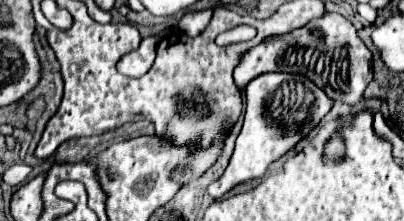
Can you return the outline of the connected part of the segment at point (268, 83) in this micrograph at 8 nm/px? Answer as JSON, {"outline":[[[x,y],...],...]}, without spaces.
{"outline":[[[261,74],[257,76],[255,80],[251,80],[245,88],[245,98],[247,98],[247,108],[245,108],[245,122],[243,122],[243,128],[237,136],[237,142],[235,142],[235,152],[229,160],[229,166],[227,170],[223,172],[223,176],[209,184],[207,186],[207,192],[211,198],[223,198],[227,192],[231,192],[235,186],[251,180],[251,178],[263,178],[265,176],[265,170],[275,162],[279,160],[281,156],[285,156],[297,142],[302,140],[309,132],[314,128],[323,117],[333,108],[333,100],[319,88],[313,90],[313,96],[315,96],[315,102],[313,102],[313,116],[311,116],[311,122],[301,126],[299,130],[293,130],[293,132],[281,132],[279,130],[279,124],[277,122],[271,122],[271,116],[267,112],[267,102],[273,98],[275,90],[285,82],[285,80],[293,80],[293,74]]]}

